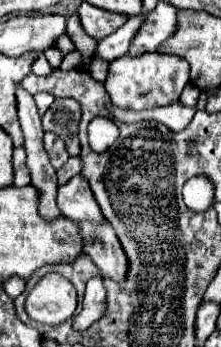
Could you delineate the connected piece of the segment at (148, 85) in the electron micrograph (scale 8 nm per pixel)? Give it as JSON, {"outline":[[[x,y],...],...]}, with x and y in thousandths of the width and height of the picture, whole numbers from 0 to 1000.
{"outline":[[[656,153],[629,164],[538,164],[493,182],[493,216],[475,233],[475,256],[511,291],[511,303],[593,320],[647,320],[692,308],[774,303],[810,285],[828,251],[855,239],[855,182],[792,159],[738,153]]]}

